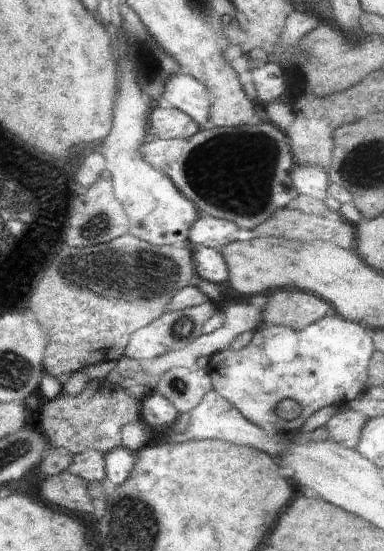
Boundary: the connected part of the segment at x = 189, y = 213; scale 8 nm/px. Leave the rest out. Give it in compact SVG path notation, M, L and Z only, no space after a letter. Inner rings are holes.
M114 18L116 26L116 38L118 38L118 90L114 96L114 124L110 134L102 142L102 154L106 162L110 164L110 174L114 180L114 192L118 200L122 202L124 212L130 222L130 234L140 240L153 245L175 245L176 242L188 244L189 230L194 221L200 216L196 205L186 198L176 185L166 178L161 168L147 163L143 159L141 146L146 143L151 136L151 132L146 132L150 128L149 114L150 106L142 98L140 86L136 82L134 66L128 56L128 44L126 44L125 32Z

